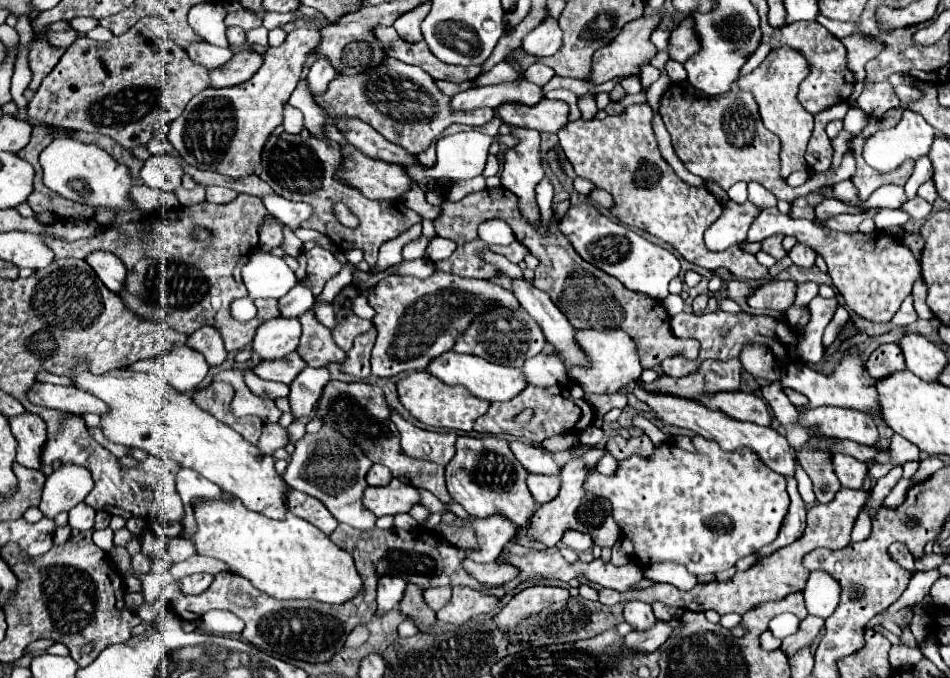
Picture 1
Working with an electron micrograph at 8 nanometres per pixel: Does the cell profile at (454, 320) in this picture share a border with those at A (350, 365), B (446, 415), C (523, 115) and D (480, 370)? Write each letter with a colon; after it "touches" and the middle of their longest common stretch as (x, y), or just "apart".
A: touches (372, 348)
B: touches (417, 371)
C: apart
D: touches (438, 356)

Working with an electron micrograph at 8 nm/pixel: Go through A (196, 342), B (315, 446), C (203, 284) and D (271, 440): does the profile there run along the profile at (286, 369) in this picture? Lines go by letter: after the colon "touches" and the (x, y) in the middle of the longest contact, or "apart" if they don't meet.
A: apart
B: apart
C: apart
D: apart

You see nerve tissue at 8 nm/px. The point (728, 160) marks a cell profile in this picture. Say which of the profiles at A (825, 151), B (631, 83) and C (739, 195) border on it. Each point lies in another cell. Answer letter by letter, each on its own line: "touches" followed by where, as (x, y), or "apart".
A: touches (822, 172)
B: apart
C: touches (735, 183)

